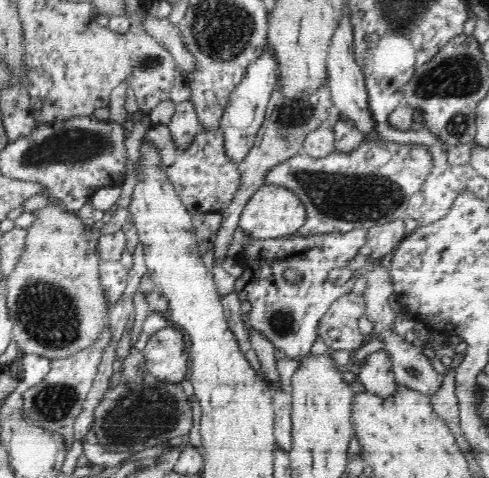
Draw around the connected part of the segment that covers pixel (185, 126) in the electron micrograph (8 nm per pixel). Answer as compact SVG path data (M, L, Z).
M190 100L176 102L174 116L167 127L178 151L186 150L202 128L193 102Z

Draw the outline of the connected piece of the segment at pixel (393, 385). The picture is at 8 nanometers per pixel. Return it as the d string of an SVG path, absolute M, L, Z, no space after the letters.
M385 349L366 356L363 364L359 366L357 378L365 386L366 391L384 398L397 391L398 384L392 372L392 361Z

